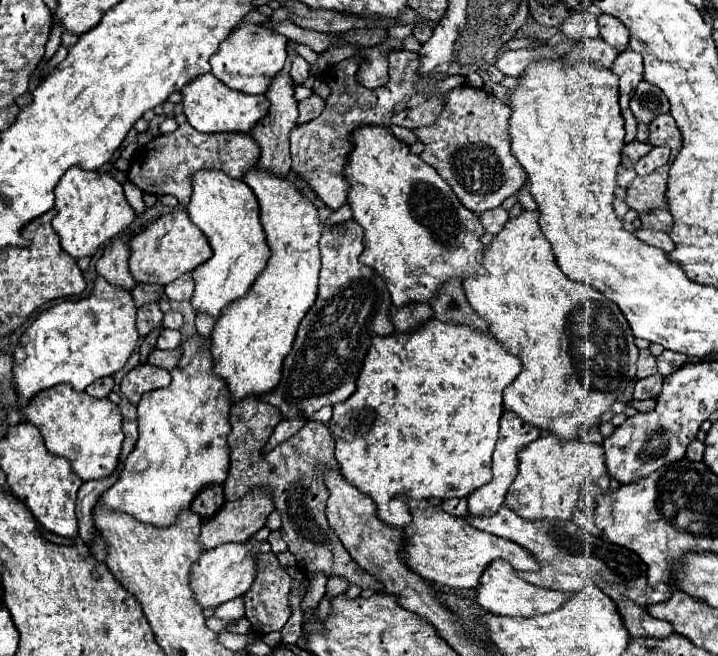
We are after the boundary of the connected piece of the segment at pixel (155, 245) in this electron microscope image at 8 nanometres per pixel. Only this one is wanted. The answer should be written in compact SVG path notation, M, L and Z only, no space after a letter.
M173 211L169 215L159 217L155 223L145 227L139 235L131 239L131 257L129 267L137 283L159 283L167 285L175 281L187 271L193 271L201 263L211 257L211 245L207 237L195 227L187 215L187 211Z

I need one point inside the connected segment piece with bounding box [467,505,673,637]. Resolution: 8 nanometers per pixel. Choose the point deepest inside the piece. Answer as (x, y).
(569, 558)

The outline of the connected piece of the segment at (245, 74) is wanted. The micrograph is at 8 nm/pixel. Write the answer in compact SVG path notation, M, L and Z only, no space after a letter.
M241 23L229 33L229 37L219 45L217 53L211 57L211 73L223 81L227 87L243 93L265 93L273 77L283 69L287 59L287 37L255 23Z

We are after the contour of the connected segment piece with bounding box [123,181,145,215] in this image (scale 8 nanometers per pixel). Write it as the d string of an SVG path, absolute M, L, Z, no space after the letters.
M127 181L123 187L125 187L125 197L127 197L129 205L135 209L137 215L141 215L141 213L145 211L145 205L143 205L143 191L141 191L137 185L129 183L129 181Z

